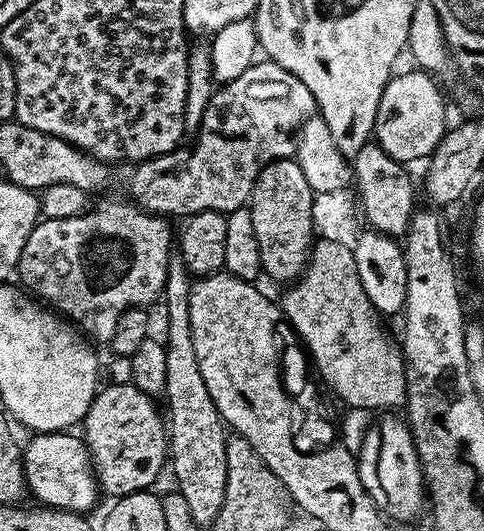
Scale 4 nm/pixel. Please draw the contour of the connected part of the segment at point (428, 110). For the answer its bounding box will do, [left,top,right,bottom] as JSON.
[374,71,449,163]

